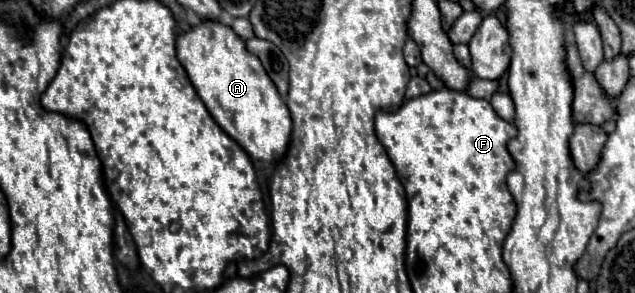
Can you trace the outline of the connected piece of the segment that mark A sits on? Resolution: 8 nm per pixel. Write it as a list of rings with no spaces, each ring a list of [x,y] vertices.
[[[202,20],[202,24],[178,36],[178,60],[186,68],[192,86],[206,104],[218,126],[236,140],[252,158],[276,162],[284,156],[292,120],[288,106],[254,54],[248,54],[246,42],[226,24]]]

